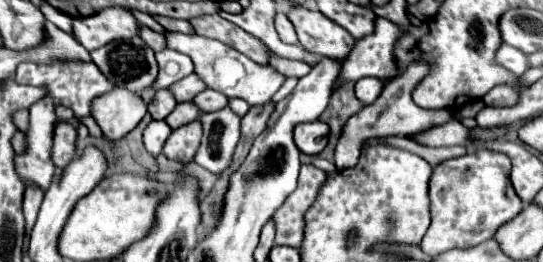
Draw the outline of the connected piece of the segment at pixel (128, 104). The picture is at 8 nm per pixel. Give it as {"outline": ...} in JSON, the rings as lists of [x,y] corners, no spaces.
{"outline":[[[114,86],[110,92],[100,94],[90,104],[92,118],[102,128],[108,140],[124,138],[146,114],[142,96],[124,86]]]}

